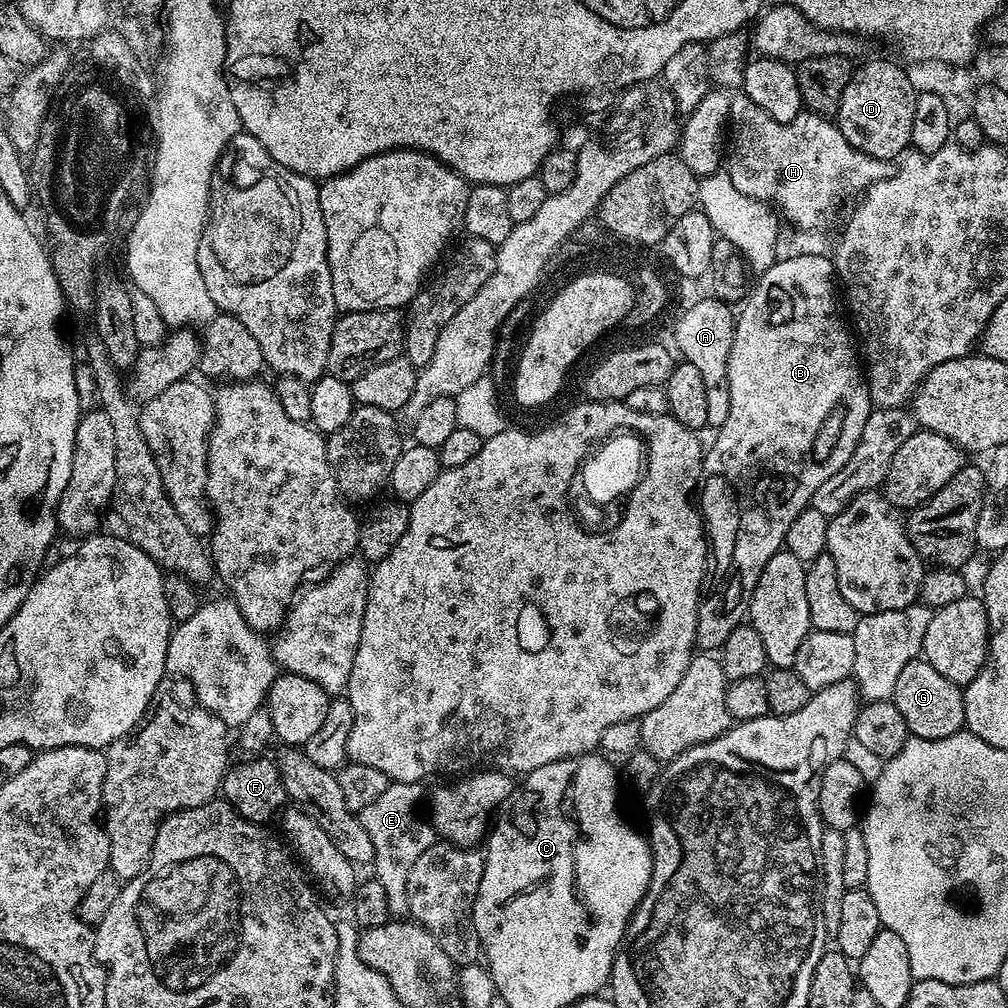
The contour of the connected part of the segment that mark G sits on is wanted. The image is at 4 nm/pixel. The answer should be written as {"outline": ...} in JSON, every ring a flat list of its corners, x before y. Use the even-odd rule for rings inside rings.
{"outline":[[923,658,911,660,902,666,898,682,894,682,891,701,898,706,902,718,906,718,909,733,923,740,953,736,965,727,961,685,950,682,950,678,942,678,942,674,938,674,938,670,934,670,934,666,930,666]]}

